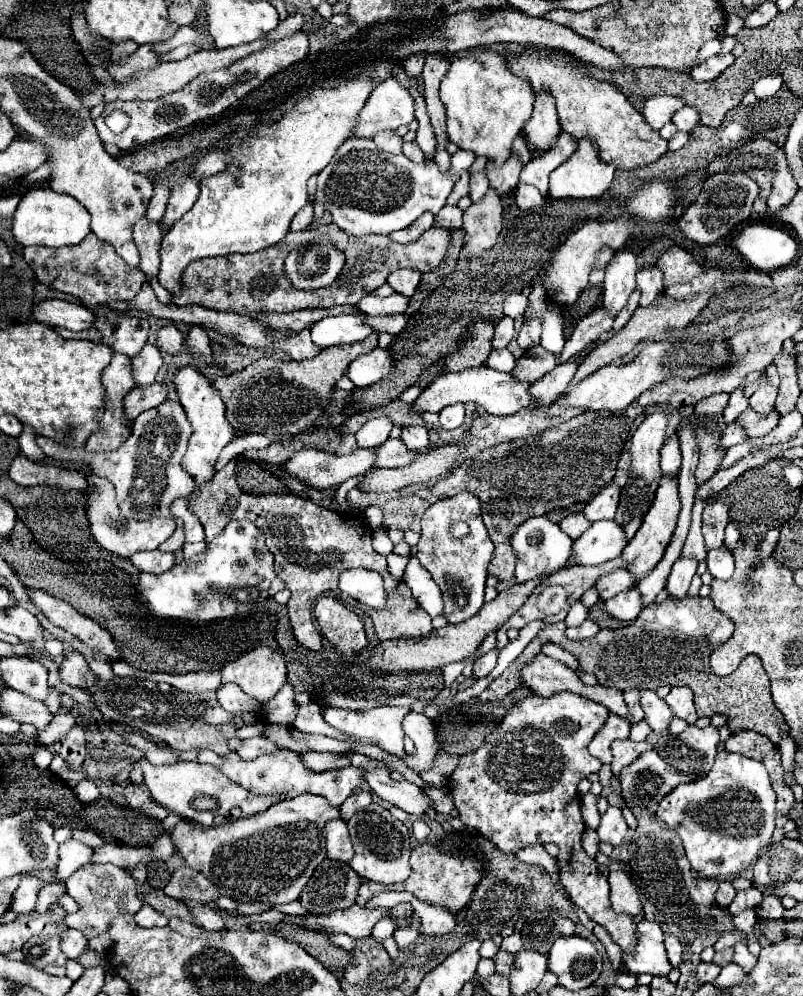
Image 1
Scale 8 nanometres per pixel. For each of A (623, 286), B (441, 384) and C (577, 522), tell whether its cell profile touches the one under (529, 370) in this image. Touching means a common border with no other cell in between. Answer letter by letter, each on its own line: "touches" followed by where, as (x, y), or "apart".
A: apart
B: touches (519, 379)
C: apart

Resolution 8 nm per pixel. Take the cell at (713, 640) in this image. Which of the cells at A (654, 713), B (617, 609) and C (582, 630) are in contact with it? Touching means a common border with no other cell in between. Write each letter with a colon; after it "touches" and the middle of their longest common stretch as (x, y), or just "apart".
A: touches (648, 689)
B: touches (637, 616)
C: touches (579, 639)

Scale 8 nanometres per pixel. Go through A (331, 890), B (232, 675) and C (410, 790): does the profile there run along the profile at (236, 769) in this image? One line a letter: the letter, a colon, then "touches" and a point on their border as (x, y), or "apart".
A: apart
B: apart
C: touches (360, 768)

